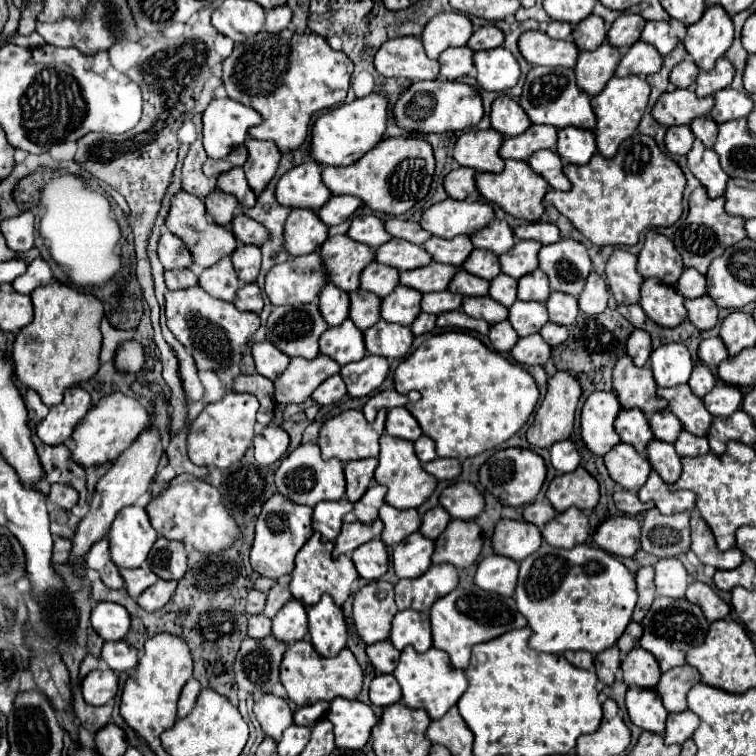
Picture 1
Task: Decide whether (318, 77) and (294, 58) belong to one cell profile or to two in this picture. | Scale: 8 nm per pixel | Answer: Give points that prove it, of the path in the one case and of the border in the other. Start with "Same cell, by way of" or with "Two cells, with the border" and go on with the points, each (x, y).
Same cell, by way of (307, 64)

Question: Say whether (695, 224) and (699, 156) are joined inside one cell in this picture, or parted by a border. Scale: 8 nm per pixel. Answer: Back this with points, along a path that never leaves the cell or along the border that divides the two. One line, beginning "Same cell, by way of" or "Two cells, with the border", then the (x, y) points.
Two cells, with the border (701, 184), (704, 187), (706, 187), (707, 194), (710, 196), (710, 199), (715, 199), (724, 196)

